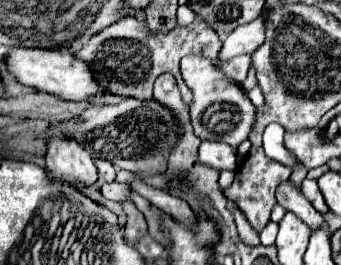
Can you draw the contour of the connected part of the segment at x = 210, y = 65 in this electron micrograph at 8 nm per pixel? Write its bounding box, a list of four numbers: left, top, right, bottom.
[181,56,257,148]

